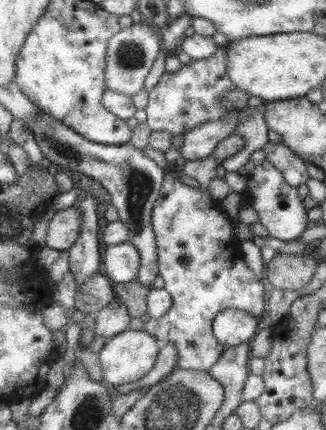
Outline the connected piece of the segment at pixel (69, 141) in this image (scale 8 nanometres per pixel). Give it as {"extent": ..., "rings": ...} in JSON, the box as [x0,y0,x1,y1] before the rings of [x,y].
{"extent":[22,113,164,287],"rings":[[[42,113],[36,118],[22,118],[22,121],[34,135],[33,144],[38,145],[43,158],[56,167],[67,168],[90,176],[106,189],[110,197],[110,204],[117,210],[117,219],[128,228],[127,241],[134,244],[134,248],[140,254],[136,281],[144,287],[152,287],[152,282],[159,272],[150,214],[162,184],[164,173],[162,168],[154,160],[143,155],[142,149],[137,149],[129,142],[126,144],[98,144],[98,142],[86,140],[49,114]]]}

